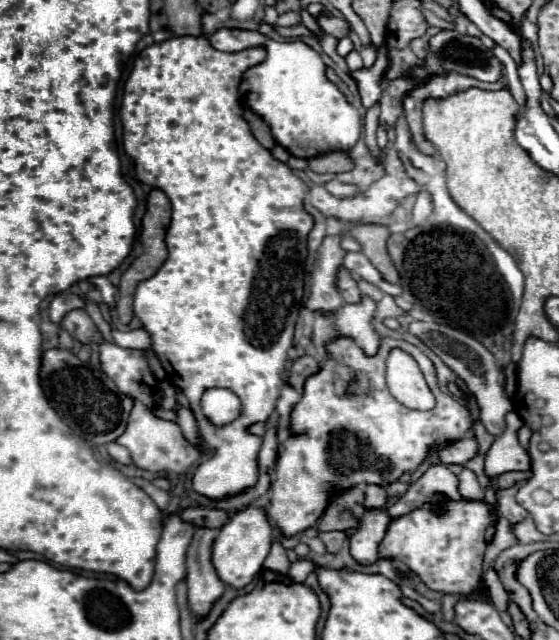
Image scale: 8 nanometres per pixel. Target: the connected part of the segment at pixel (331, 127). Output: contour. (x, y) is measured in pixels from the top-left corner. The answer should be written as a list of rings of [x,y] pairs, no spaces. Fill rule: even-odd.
[[[218,29],[208,39],[218,51],[244,51],[248,47],[266,47],[266,53],[268,53],[266,61],[244,73],[244,81],[242,81],[240,89],[242,89],[242,93],[246,93],[248,107],[254,109],[260,117],[264,117],[268,121],[274,139],[284,149],[288,149],[290,155],[310,159],[314,155],[336,151],[336,149],[350,151],[356,145],[356,141],[360,137],[358,111],[346,101],[346,97],[338,91],[338,87],[328,81],[326,65],[324,65],[322,57],[314,49],[310,49],[306,43],[302,43],[302,41],[278,43],[278,41],[264,37],[258,31],[228,31],[228,29]]]

